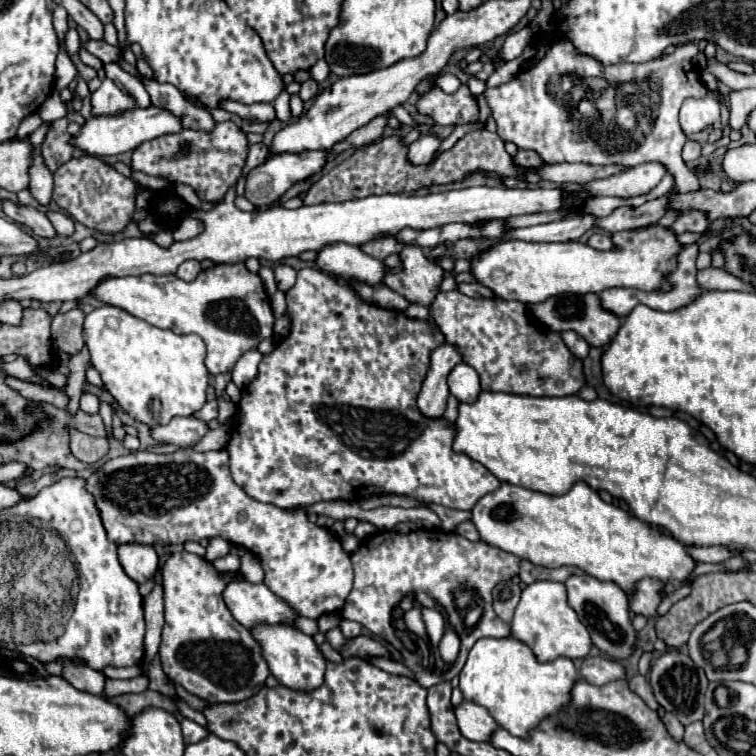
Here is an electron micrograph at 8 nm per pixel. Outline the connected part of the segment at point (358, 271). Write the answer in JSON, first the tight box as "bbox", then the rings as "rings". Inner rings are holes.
{"bbox":[315,244,383,286],"rings":[[[329,244],[317,252],[315,264],[333,276],[357,278],[369,286],[383,282],[383,262],[351,244]]]}

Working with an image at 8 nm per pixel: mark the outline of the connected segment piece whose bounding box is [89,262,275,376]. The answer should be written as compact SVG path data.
M243 262L217 264L209 270L201 270L193 282L179 280L177 276L107 276L91 292L103 304L117 306L135 318L141 318L157 328L167 328L175 334L197 334L205 346L205 366L217 376L233 368L237 358L257 348L263 338L273 334L273 310L263 282L257 274L251 274Z

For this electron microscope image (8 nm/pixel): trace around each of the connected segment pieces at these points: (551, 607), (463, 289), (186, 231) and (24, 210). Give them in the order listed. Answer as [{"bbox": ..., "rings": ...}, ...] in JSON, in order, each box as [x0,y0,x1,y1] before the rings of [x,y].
[{"bbox":[511,582,593,662],"rings":[[[533,582],[521,592],[515,618],[511,622],[511,636],[525,642],[539,662],[549,662],[559,656],[565,658],[587,658],[593,642],[587,628],[581,624],[573,608],[567,606],[567,592],[561,582]]]},{"bbox":[457,282,495,296],"rings":[[[461,282],[461,284],[457,284],[457,290],[465,296],[495,296],[491,290],[487,290],[481,284],[475,284],[475,282]]]},{"bbox":[173,216,203,240],"rings":[[[185,216],[179,226],[173,230],[173,238],[175,240],[189,240],[193,236],[197,236],[203,230],[203,224],[191,216]]]},{"bbox":[3,200,55,238],"rings":[[[3,200],[3,212],[17,224],[25,224],[33,230],[33,234],[37,236],[43,236],[43,238],[49,238],[55,234],[55,228],[51,226],[51,222],[47,220],[47,216],[37,210],[37,208],[31,208],[31,206],[21,206],[21,204],[15,204],[13,200]]]}]

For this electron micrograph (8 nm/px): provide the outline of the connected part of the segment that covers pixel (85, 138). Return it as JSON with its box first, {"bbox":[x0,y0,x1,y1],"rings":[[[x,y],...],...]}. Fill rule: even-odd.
{"bbox":[73,106,183,156],"rings":[[[149,106],[149,108],[135,108],[133,112],[125,112],[125,116],[89,118],[85,122],[85,126],[81,128],[81,134],[73,138],[73,144],[91,156],[113,156],[113,154],[133,150],[139,144],[143,144],[145,140],[153,140],[157,136],[181,132],[181,130],[183,130],[181,116],[175,116],[173,112],[169,112],[165,108]]]}

